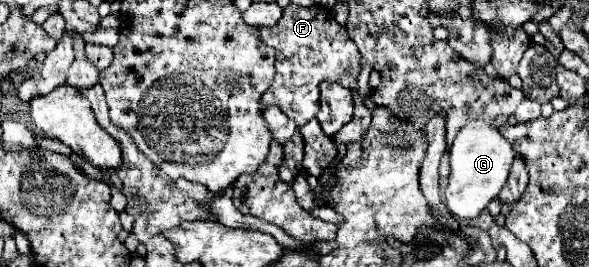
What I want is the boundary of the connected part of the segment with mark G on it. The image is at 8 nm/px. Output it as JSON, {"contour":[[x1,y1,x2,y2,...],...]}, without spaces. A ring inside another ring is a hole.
{"contour":[[481,120,467,122,455,136,451,146,451,172,445,186,445,204,449,212,461,220,477,218,491,200,503,190,515,152,501,132]]}

